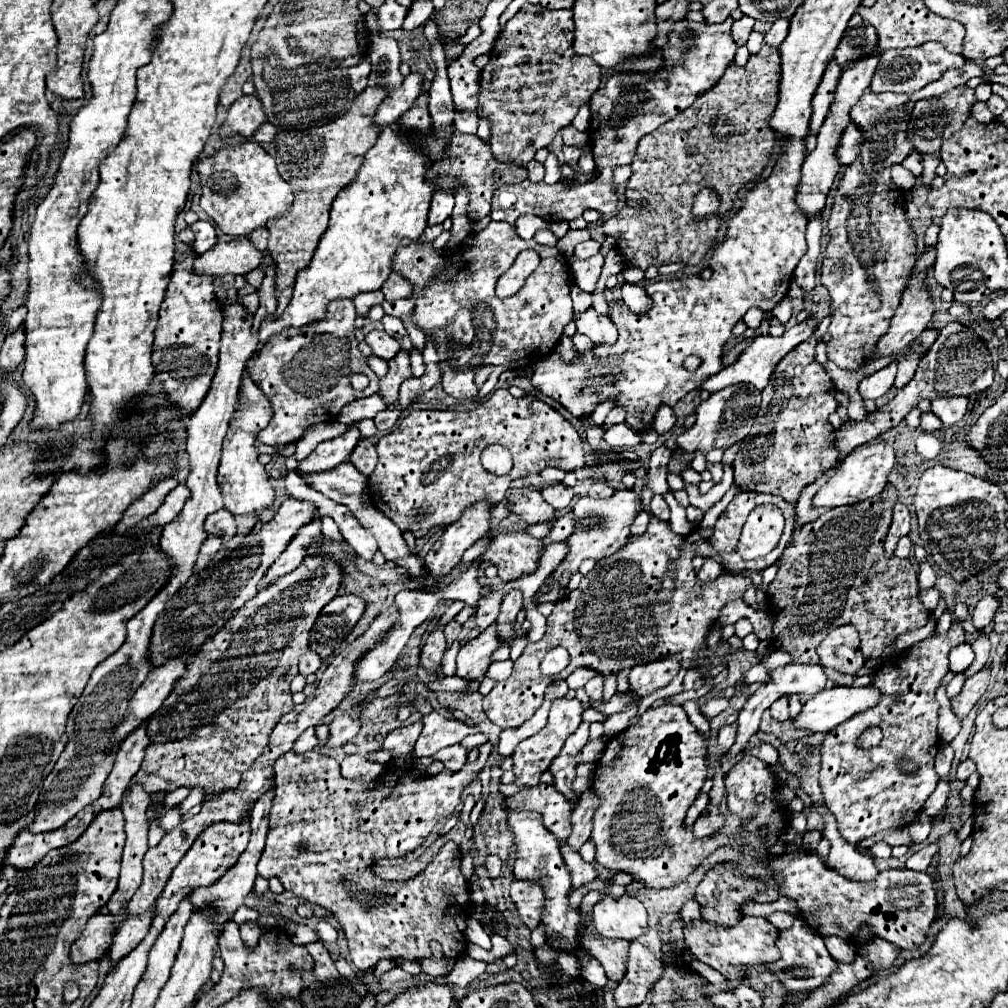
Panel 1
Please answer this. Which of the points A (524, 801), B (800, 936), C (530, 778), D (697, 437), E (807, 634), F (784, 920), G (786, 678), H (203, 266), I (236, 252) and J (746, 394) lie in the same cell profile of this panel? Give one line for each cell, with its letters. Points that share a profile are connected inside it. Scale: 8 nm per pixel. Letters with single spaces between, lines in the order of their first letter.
A
B
C
D J
E
F
G
H I

